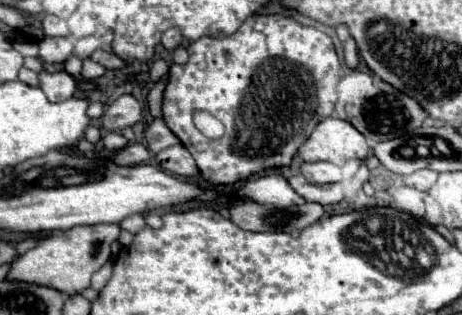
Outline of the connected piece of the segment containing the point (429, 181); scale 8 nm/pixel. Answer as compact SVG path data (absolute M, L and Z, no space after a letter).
M419 169L419 171L411 173L411 175L405 175L403 181L405 181L405 185L415 187L415 189L419 189L419 191L429 191L431 185L435 183L437 175L439 175L437 171L431 171L431 169Z

